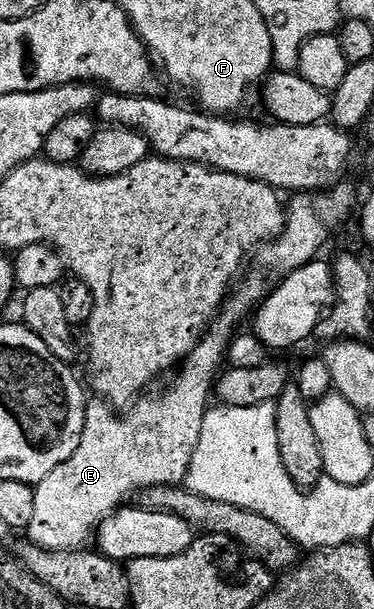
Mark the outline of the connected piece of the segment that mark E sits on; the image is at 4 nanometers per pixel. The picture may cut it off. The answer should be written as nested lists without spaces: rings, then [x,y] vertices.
[[[341,184],[327,192],[300,192],[293,198],[296,199],[292,203],[289,201],[286,206],[283,233],[260,247],[255,255],[257,266],[252,271],[249,269],[248,279],[246,274],[243,281],[231,291],[230,297],[225,301],[220,313],[216,315],[215,322],[209,326],[207,334],[201,338],[191,354],[184,359],[175,375],[177,378],[173,380],[172,387],[161,398],[141,397],[131,409],[121,414],[103,400],[92,400],[96,402],[87,403],[82,440],[78,448],[74,448],[74,456],[58,464],[58,468],[54,468],[54,472],[50,472],[46,480],[35,485],[34,520],[30,520],[28,525],[27,541],[44,550],[83,550],[93,541],[98,527],[111,514],[121,509],[127,503],[124,501],[131,494],[139,495],[155,486],[178,486],[187,479],[190,460],[194,460],[194,448],[198,448],[198,436],[202,436],[202,420],[210,409],[208,397],[213,397],[214,383],[222,370],[220,365],[225,365],[229,346],[234,335],[241,329],[240,321],[248,313],[249,317],[259,307],[260,303],[268,297],[274,284],[287,278],[298,268],[317,261],[321,257],[320,249],[327,244],[332,229],[342,225],[352,210],[352,190],[347,184]]]

